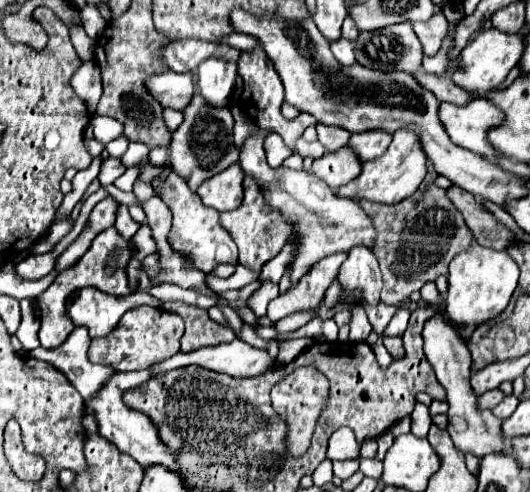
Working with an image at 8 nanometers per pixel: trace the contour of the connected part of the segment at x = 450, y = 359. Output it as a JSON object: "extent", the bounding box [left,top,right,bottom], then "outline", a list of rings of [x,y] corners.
{"extent":[423,313,503,457],"outline":[[[435,313],[423,329],[423,341],[425,341],[425,357],[431,361],[431,367],[435,369],[435,375],[439,383],[447,389],[447,403],[449,403],[449,435],[455,443],[455,447],[463,453],[471,451],[477,457],[485,457],[493,451],[503,451],[503,435],[501,435],[501,421],[491,411],[479,411],[477,409],[477,397],[469,385],[471,375],[471,359],[467,341],[457,333],[453,325],[447,323],[443,313]]]}

